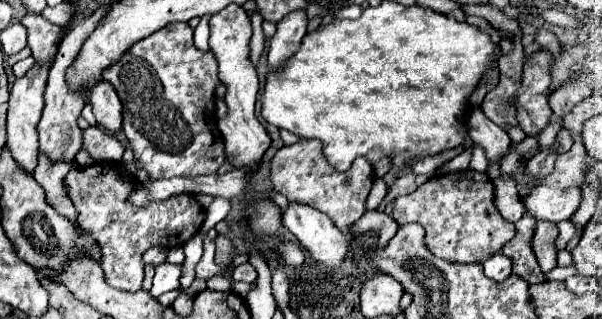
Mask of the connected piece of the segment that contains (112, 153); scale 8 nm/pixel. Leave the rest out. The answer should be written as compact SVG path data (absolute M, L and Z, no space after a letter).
M100 127L84 129L82 147L88 149L88 153L94 161L120 161L124 155L124 149L126 149L116 137L108 135Z

